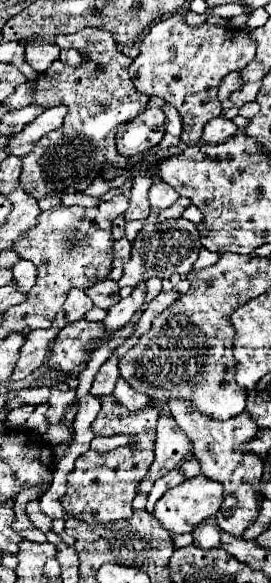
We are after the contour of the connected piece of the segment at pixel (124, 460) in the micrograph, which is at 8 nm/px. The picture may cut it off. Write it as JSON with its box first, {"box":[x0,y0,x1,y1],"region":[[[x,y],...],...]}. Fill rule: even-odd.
{"box":[61,446,153,524],"region":[[[123,446],[113,452],[95,452],[87,450],[77,458],[75,468],[67,474],[67,492],[61,498],[65,512],[73,518],[79,518],[87,524],[115,522],[123,518],[131,518],[133,514],[133,498],[137,484],[145,478],[149,466],[153,464],[153,452],[139,450],[133,446]]]}

